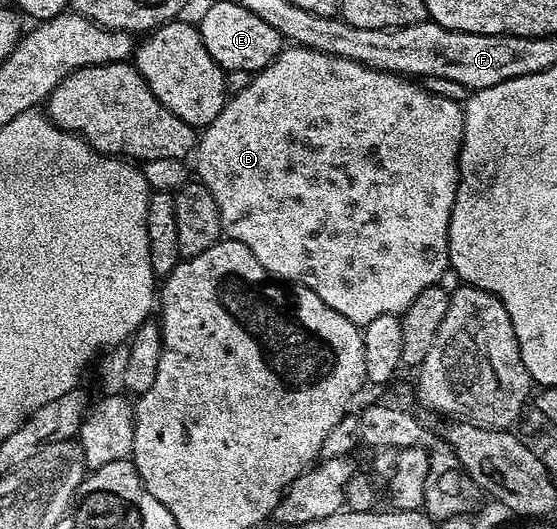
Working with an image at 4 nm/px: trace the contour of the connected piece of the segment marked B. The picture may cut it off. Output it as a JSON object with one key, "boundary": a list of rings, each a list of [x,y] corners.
{"boundary":[[[300,45],[284,48],[274,61],[254,74],[245,91],[233,93],[223,104],[222,111],[198,134],[193,150],[193,169],[198,180],[213,195],[217,211],[221,211],[224,234],[230,240],[245,243],[253,251],[257,263],[265,267],[272,277],[293,285],[304,285],[313,291],[333,311],[345,315],[355,325],[367,325],[377,315],[390,313],[401,315],[425,291],[425,287],[437,285],[441,275],[449,267],[447,236],[451,208],[459,186],[459,148],[463,142],[463,105],[453,99],[441,99],[423,89],[422,84],[398,73],[385,73],[370,69],[353,59],[337,55],[325,55],[321,51],[306,49]]]}

